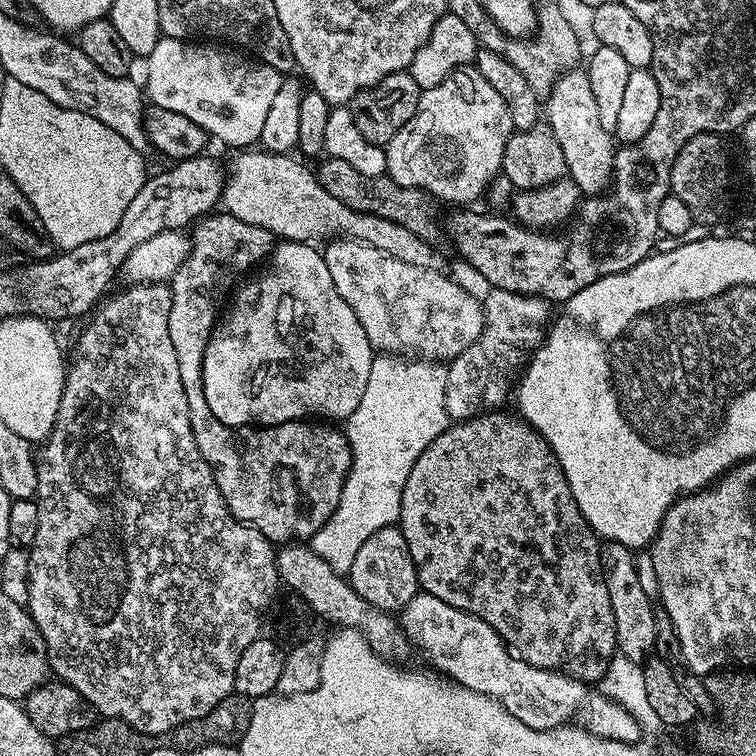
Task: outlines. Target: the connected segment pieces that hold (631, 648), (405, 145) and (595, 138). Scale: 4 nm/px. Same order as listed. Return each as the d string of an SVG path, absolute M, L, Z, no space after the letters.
M605 543L600 550L600 566L604 573L606 594L610 596L610 610L614 610L614 634L616 650L630 660L643 662L653 655L656 647L654 630L655 609L653 603L642 592L638 582L638 570L633 553L621 544Z
M475 67L457 68L438 86L425 88L420 93L418 111L384 148L386 154L386 173L389 180L398 186L413 186L425 191L437 201L445 200L448 206L468 206L471 200L483 197L488 185L502 172L504 147L513 134L510 114L506 110L506 102L494 91L494 86L482 78Z
M573 70L558 77L552 85L552 91L547 93L542 112L546 123L554 130L554 138L558 138L558 146L562 146L562 158L566 158L570 179L579 186L581 193L603 193L610 184L614 136L613 133L602 130L587 71Z

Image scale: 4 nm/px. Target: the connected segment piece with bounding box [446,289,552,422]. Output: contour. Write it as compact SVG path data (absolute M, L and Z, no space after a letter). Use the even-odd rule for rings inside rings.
M491 289L487 298L483 299L484 326L478 339L462 354L458 354L447 365L446 374L446 410L449 421L470 420L473 416L483 415L487 411L499 409L500 405L511 395L519 374L524 370L532 353L538 349L547 335L552 313L549 303L538 296L520 295L517 292Z

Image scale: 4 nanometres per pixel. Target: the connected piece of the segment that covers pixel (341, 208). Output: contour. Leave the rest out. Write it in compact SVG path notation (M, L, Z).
M240 150L235 153L232 165L227 165L226 179L224 182L224 194L222 197L223 211L228 212L234 218L242 222L250 222L250 226L262 226L273 238L280 240L303 240L311 241L311 236L328 236L327 238L344 237L349 240L358 240L361 244L369 244L394 258L398 262L410 262L410 266L433 267L437 262L432 253L433 245L429 241L418 238L406 226L398 226L381 216L366 214L358 210L350 210L334 194L330 194L320 184L319 175L312 172L304 164L295 160L295 155L282 152L265 152L263 150Z

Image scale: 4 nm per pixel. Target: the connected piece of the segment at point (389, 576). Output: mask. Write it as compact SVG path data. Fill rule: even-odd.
M389 526L370 534L354 558L354 566L346 573L346 579L352 589L372 608L389 614L399 613L414 598L418 591L416 567L410 558L406 538L399 527Z

